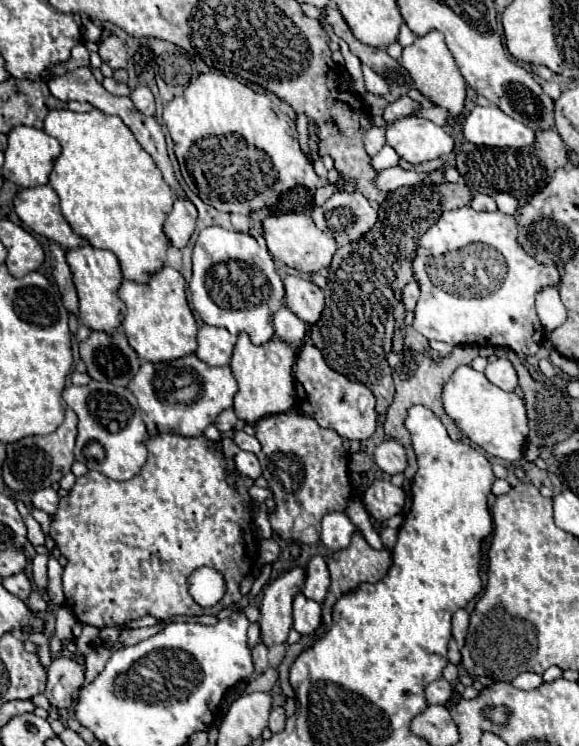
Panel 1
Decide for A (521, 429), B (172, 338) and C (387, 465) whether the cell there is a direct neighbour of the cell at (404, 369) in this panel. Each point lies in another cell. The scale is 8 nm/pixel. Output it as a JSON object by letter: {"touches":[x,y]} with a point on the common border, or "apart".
{"A":{"touches":[441,399]},"B":"apart","C":{"touches":[405,452]}}

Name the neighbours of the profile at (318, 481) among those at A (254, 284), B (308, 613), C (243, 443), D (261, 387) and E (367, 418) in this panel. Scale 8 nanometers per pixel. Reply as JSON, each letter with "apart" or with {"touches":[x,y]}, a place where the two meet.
{"A":"apart","B":"apart","C":{"touches":[259,443]},"D":{"touches":[272,414]},"E":{"touches":[321,426]}}

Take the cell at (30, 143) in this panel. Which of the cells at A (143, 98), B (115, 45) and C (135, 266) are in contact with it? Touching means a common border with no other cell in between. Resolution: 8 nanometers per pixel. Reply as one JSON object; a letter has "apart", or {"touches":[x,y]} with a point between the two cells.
{"A":"apart","B":"apart","C":{"touches":[57,156]}}

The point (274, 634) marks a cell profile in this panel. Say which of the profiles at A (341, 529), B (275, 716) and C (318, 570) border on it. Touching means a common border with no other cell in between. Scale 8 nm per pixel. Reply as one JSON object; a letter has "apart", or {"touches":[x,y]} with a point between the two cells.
{"A":"apart","B":"apart","C":{"touches":[304,579]}}

